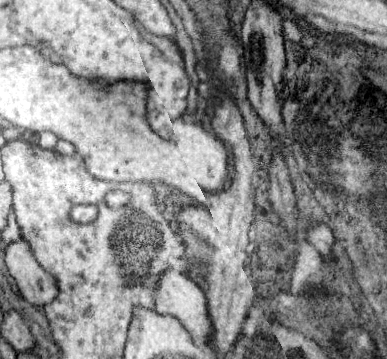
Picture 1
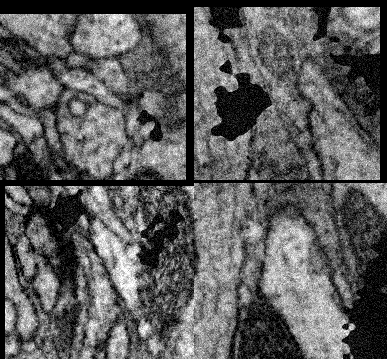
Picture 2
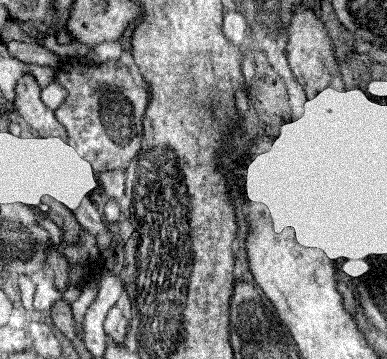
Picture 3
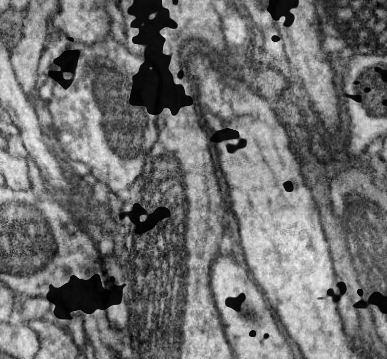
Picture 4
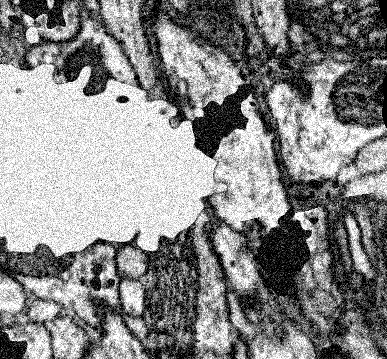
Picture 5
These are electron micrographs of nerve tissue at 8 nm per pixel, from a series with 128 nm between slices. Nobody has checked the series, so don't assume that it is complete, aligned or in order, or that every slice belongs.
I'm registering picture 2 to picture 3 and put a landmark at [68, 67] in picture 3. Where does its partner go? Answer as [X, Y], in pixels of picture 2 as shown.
[60, 80]

